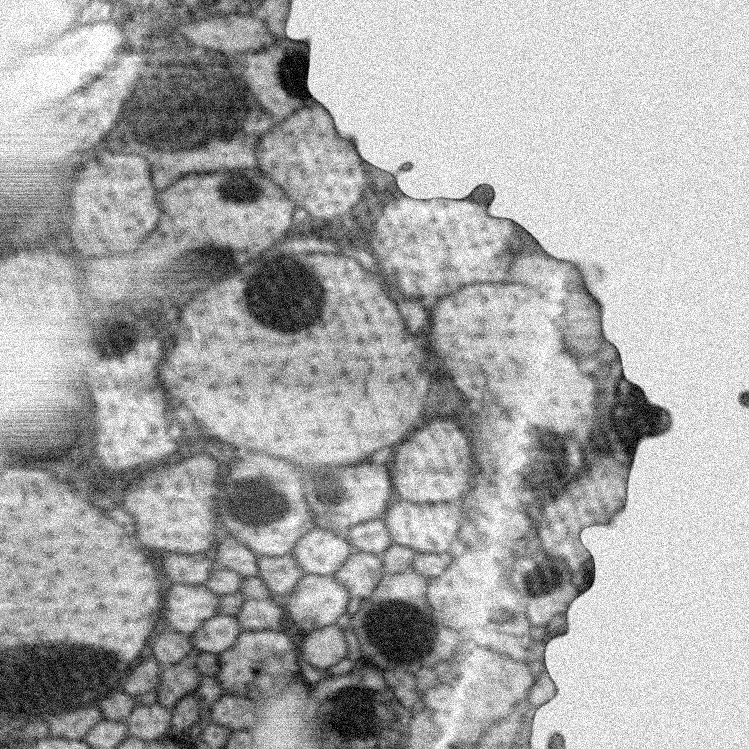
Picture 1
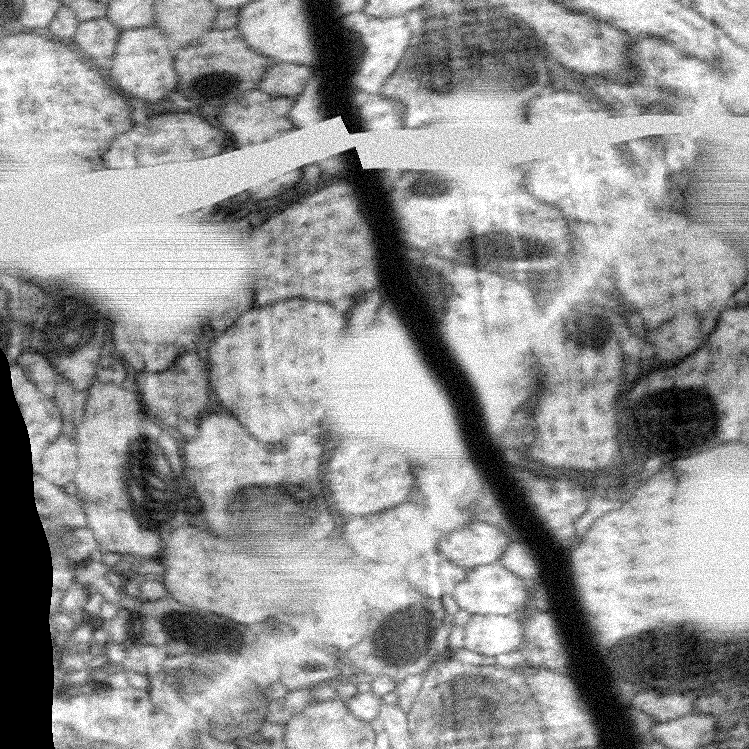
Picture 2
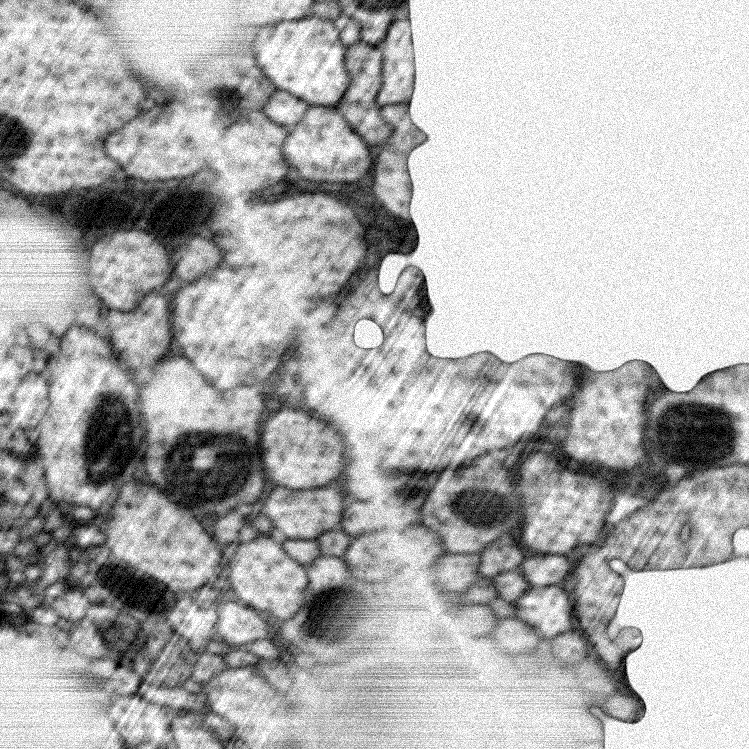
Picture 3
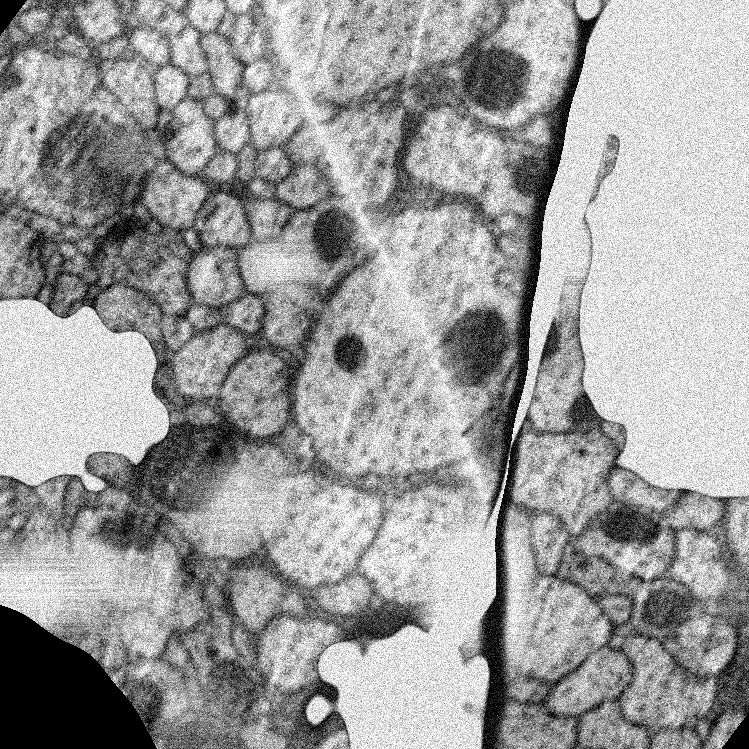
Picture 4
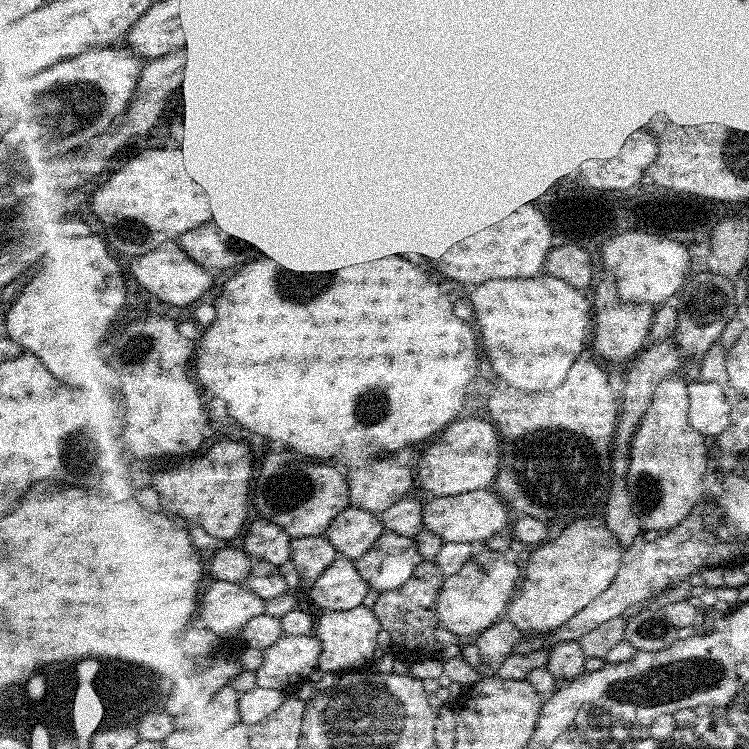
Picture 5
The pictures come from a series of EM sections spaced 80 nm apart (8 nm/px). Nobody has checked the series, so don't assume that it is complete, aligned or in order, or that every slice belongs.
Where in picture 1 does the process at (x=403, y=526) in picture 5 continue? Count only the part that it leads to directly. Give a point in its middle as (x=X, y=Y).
(x=374, y=537)

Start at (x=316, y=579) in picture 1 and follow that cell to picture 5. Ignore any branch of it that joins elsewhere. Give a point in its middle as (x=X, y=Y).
(x=339, y=588)

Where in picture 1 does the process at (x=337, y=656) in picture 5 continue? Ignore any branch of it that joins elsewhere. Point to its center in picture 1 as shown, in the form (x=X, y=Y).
(x=325, y=647)

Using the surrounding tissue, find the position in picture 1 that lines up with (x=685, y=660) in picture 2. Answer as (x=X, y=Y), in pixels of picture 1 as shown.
(x=58, y=685)

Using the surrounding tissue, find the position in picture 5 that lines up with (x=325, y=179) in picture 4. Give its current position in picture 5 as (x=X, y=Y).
(x=243, y=527)

